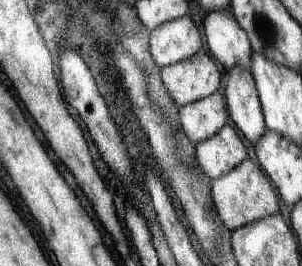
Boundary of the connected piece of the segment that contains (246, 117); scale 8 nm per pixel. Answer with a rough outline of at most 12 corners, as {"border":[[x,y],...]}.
{"border":[[229,69],[232,122],[254,145],[266,119],[254,76]]}

